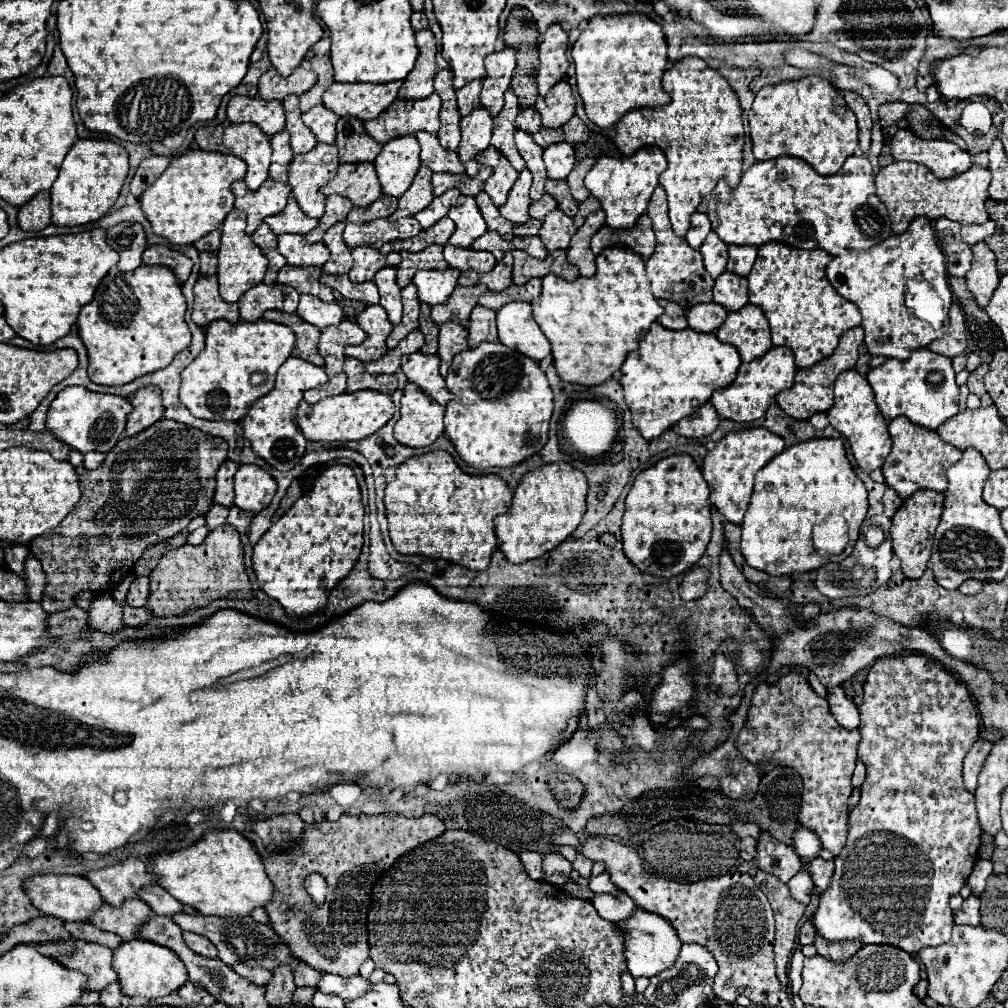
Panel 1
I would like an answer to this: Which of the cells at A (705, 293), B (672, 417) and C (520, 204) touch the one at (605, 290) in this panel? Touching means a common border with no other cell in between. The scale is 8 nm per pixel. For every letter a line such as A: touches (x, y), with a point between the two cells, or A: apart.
A: touches (649, 280)
B: touches (638, 344)
C: apart

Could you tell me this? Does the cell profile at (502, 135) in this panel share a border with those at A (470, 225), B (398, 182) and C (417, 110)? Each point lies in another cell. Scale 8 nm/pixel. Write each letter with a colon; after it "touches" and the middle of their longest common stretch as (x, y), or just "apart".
A: apart
B: apart
C: apart

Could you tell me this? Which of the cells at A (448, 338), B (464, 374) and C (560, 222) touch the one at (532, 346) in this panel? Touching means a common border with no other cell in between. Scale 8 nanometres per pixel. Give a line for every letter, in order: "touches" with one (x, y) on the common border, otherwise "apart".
A: apart
B: touches (518, 351)
C: apart

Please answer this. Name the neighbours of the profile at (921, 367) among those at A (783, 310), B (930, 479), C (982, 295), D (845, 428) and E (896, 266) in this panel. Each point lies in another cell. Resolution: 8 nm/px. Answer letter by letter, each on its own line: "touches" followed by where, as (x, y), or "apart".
A: apart
B: touches (912, 422)
C: apart
D: touches (874, 399)
E: touches (909, 356)

